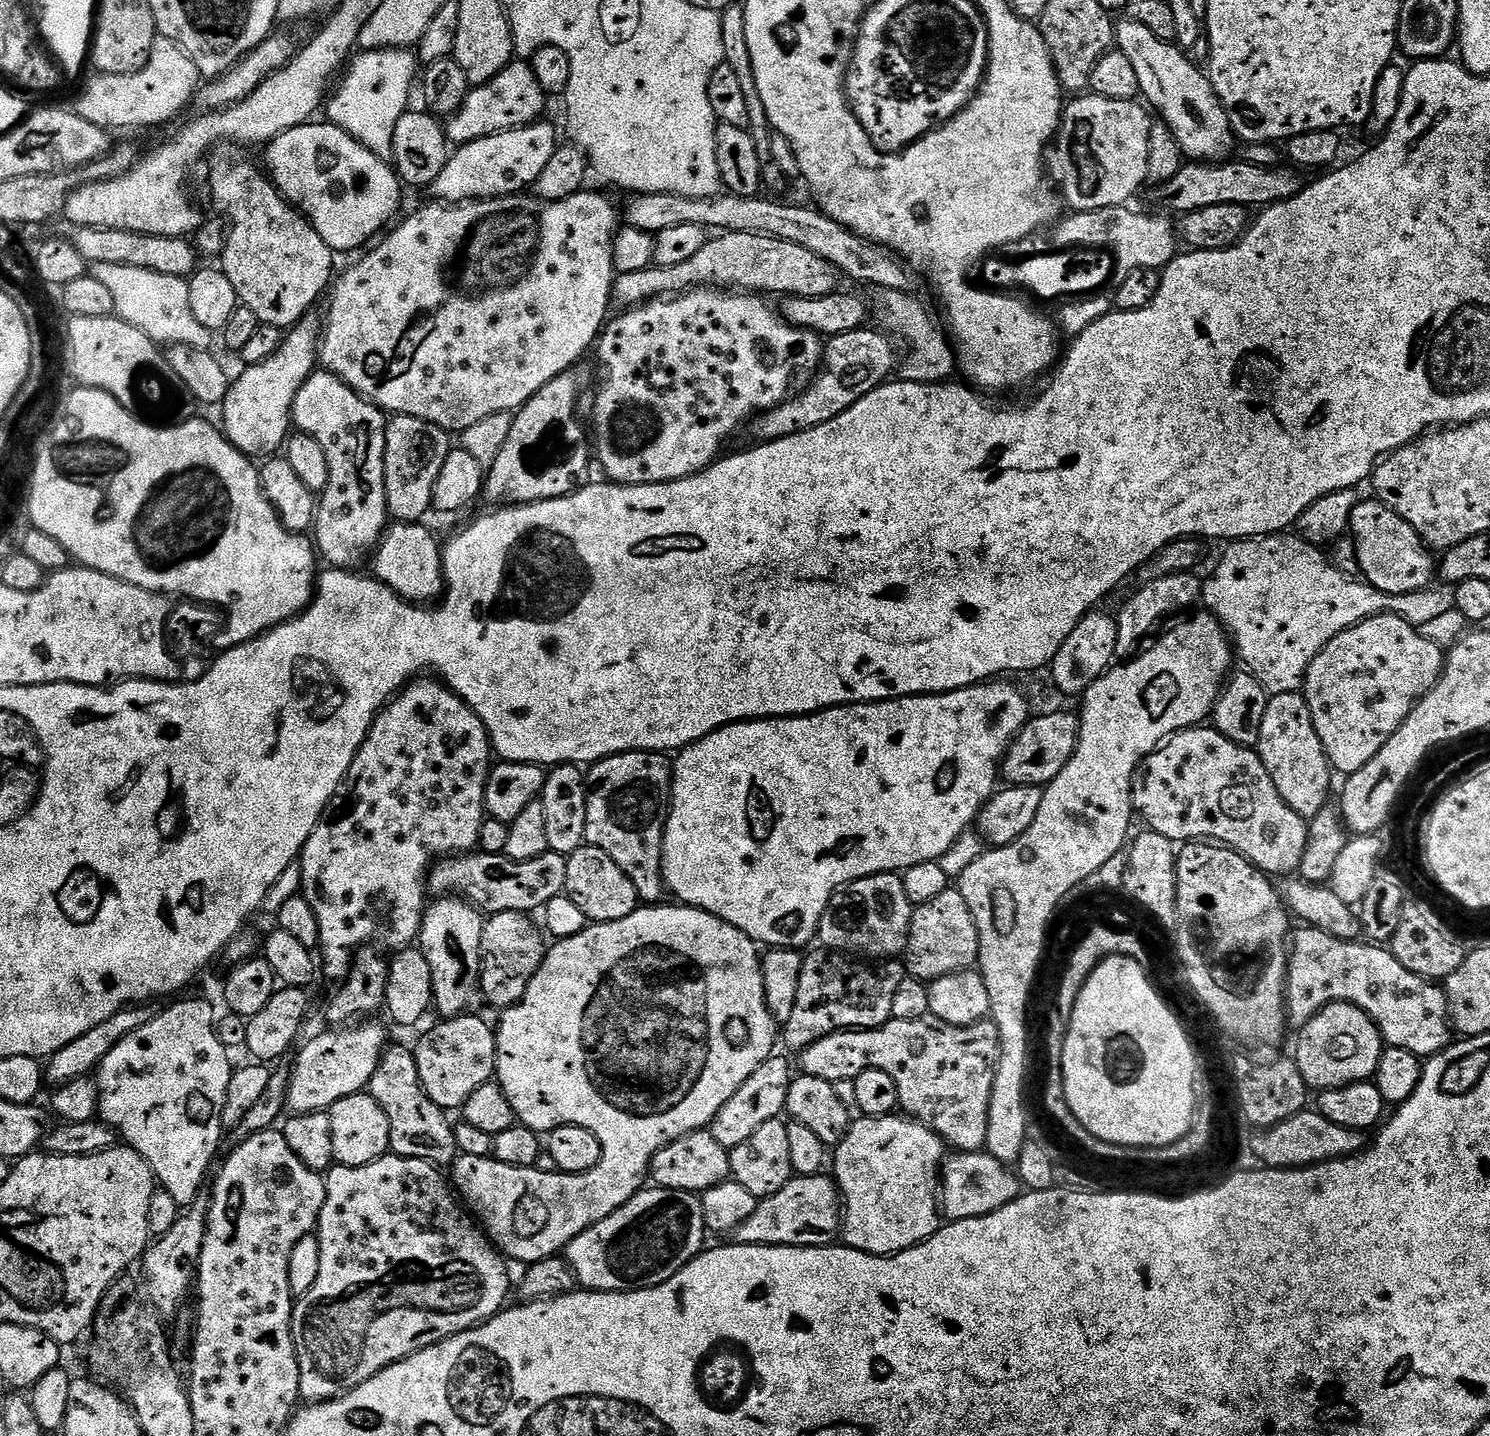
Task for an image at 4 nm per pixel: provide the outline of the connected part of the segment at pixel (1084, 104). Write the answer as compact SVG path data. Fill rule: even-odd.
M1080 94L1069 99L1064 105L1054 143L1046 156L1047 175L1058 189L1063 203L1067 207L1069 204L1072 212L1093 212L1127 205L1128 199L1140 187L1145 187L1148 179L1146 158L1150 155L1150 130L1153 123L1149 109L1136 100L1102 98L1095 94Z

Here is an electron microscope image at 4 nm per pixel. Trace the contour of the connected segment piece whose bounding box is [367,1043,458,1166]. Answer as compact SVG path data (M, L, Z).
M394 1044L385 1047L378 1062L378 1070L374 1070L367 1086L367 1091L378 1102L378 1106L386 1110L386 1118L390 1118L391 1151L397 1156L418 1158L437 1166L455 1165L458 1153L453 1121L450 1122L444 1117L447 1116L445 1109L430 1102L418 1078L413 1049Z

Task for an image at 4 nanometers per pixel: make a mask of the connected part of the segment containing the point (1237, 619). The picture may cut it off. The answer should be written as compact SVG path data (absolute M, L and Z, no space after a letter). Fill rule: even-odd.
M1277 534L1274 536L1257 536L1247 540L1238 540L1227 545L1228 548L1220 556L1220 561L1216 564L1216 569L1212 572L1209 580L1205 579L1202 584L1202 604L1211 615L1215 616L1216 621L1224 627L1228 633L1233 645L1235 655L1238 657L1245 669L1252 673L1254 678L1258 678L1258 682L1262 682L1262 686L1268 691L1269 697L1278 694L1286 694L1287 692L1300 692L1304 686L1304 679L1308 673L1308 667L1314 662L1314 658L1318 658L1318 654L1330 643L1334 638L1338 638L1338 634L1342 634L1348 628L1353 628L1356 624L1360 624L1364 620L1369 620L1372 616L1390 615L1402 618L1406 622L1410 622L1415 628L1420 629L1426 622L1431 622L1434 618L1439 618L1442 614L1453 611L1456 606L1456 590L1452 586L1429 586L1411 592L1410 594L1386 594L1382 590L1375 588L1373 584L1365 582L1360 578L1348 576L1342 570L1335 567L1331 559L1327 555L1324 556L1319 547L1315 544L1308 544L1307 541L1300 538L1296 534Z

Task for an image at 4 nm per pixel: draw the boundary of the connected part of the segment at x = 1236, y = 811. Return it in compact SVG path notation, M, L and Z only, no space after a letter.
M1211 726L1183 728L1141 760L1132 776L1132 810L1153 832L1174 842L1215 842L1233 848L1272 878L1295 873L1306 850L1308 821L1282 802L1274 781L1266 774L1266 766L1262 766L1260 753L1230 742L1230 738Z

